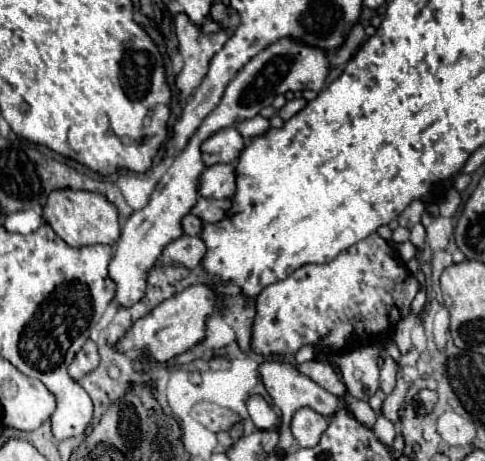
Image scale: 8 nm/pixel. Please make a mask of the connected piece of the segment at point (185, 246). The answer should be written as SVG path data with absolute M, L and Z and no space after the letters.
M180 236L164 248L160 260L164 264L172 264L172 266L192 270L200 264L204 252L206 252L206 246L198 236L194 236L194 238L192 236Z

